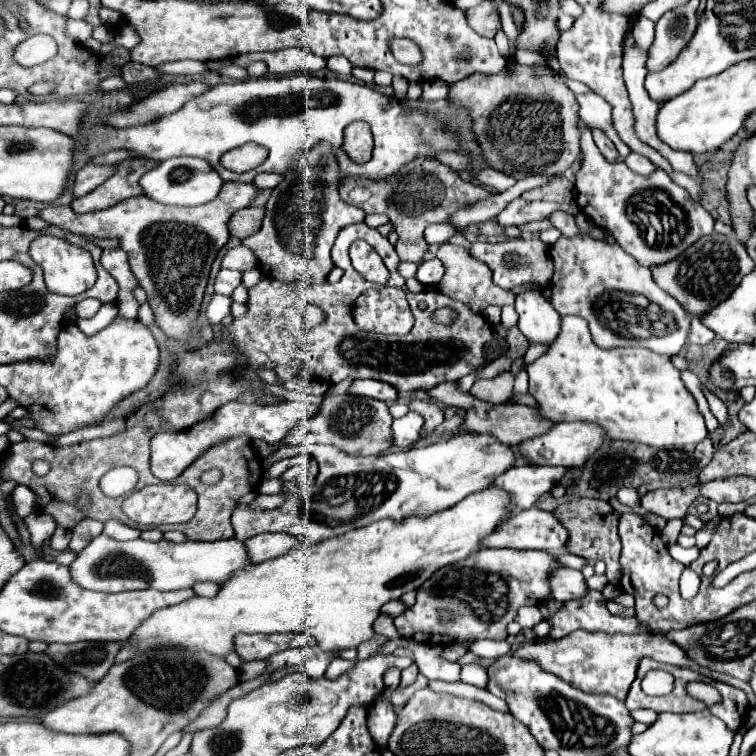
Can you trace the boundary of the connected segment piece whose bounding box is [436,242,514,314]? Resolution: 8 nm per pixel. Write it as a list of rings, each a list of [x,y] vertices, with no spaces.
[[[446,242],[446,244],[442,244],[438,248],[436,256],[438,256],[438,260],[442,260],[442,264],[446,268],[446,274],[444,274],[444,278],[440,282],[440,288],[438,288],[442,294],[446,294],[446,296],[450,296],[454,300],[464,302],[476,314],[482,314],[484,308],[490,306],[490,304],[514,304],[514,294],[510,290],[504,290],[504,288],[496,286],[492,282],[490,268],[486,264],[482,264],[480,260],[472,258],[466,248]]]

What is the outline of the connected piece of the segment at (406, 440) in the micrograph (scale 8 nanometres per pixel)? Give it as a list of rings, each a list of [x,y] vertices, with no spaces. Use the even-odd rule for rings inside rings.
[[[410,410],[406,416],[396,418],[392,424],[394,444],[396,446],[412,446],[420,438],[422,428],[424,428],[424,418]]]

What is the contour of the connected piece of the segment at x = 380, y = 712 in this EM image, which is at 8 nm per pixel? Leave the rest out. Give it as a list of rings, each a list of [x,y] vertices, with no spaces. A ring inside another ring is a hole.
[[[382,696],[376,698],[376,702],[372,702],[372,706],[368,708],[368,730],[380,748],[386,748],[394,724],[396,724],[394,706],[388,706],[388,702],[384,702]]]

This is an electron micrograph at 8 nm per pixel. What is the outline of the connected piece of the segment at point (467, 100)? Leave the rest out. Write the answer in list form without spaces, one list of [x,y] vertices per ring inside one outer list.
[[[514,66],[514,74],[500,72],[500,74],[480,74],[474,72],[468,78],[456,82],[450,86],[448,100],[464,108],[474,122],[474,134],[482,148],[482,158],[486,164],[494,170],[500,170],[504,174],[518,178],[540,174],[546,178],[560,176],[564,170],[572,166],[572,162],[580,154],[580,120],[578,120],[578,102],[574,98],[574,92],[566,88],[562,78],[558,78],[554,72],[540,68],[540,66]]]

